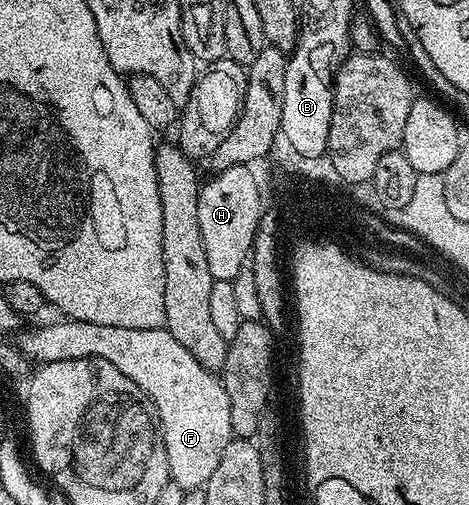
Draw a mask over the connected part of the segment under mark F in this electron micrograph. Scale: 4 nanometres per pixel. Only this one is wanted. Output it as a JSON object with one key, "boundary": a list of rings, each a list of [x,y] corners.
{"boundary":[[[60,319],[61,321],[53,321],[50,325],[41,325],[38,329],[33,329],[30,333],[22,332],[21,345],[19,349],[26,358],[29,357],[36,363],[59,363],[67,359],[87,359],[88,357],[98,357],[99,359],[107,359],[107,363],[112,363],[115,367],[119,367],[119,371],[123,371],[123,375],[127,375],[127,379],[131,379],[131,383],[135,383],[138,387],[149,396],[151,403],[155,407],[155,411],[159,415],[159,423],[161,424],[161,434],[163,435],[163,443],[167,451],[167,463],[169,464],[169,480],[179,483],[179,487],[186,489],[200,489],[207,483],[207,479],[211,479],[211,475],[215,471],[215,467],[219,467],[219,459],[223,459],[223,451],[227,451],[230,441],[234,440],[233,428],[231,427],[231,403],[227,399],[227,391],[218,374],[212,373],[207,367],[203,367],[199,363],[199,359],[195,359],[195,355],[191,355],[191,351],[187,351],[187,347],[183,347],[183,343],[179,343],[179,339],[175,339],[170,335],[168,329],[162,327],[159,329],[132,329],[131,327],[107,327],[99,323],[87,323],[86,321],[74,321],[72,319]]]}

